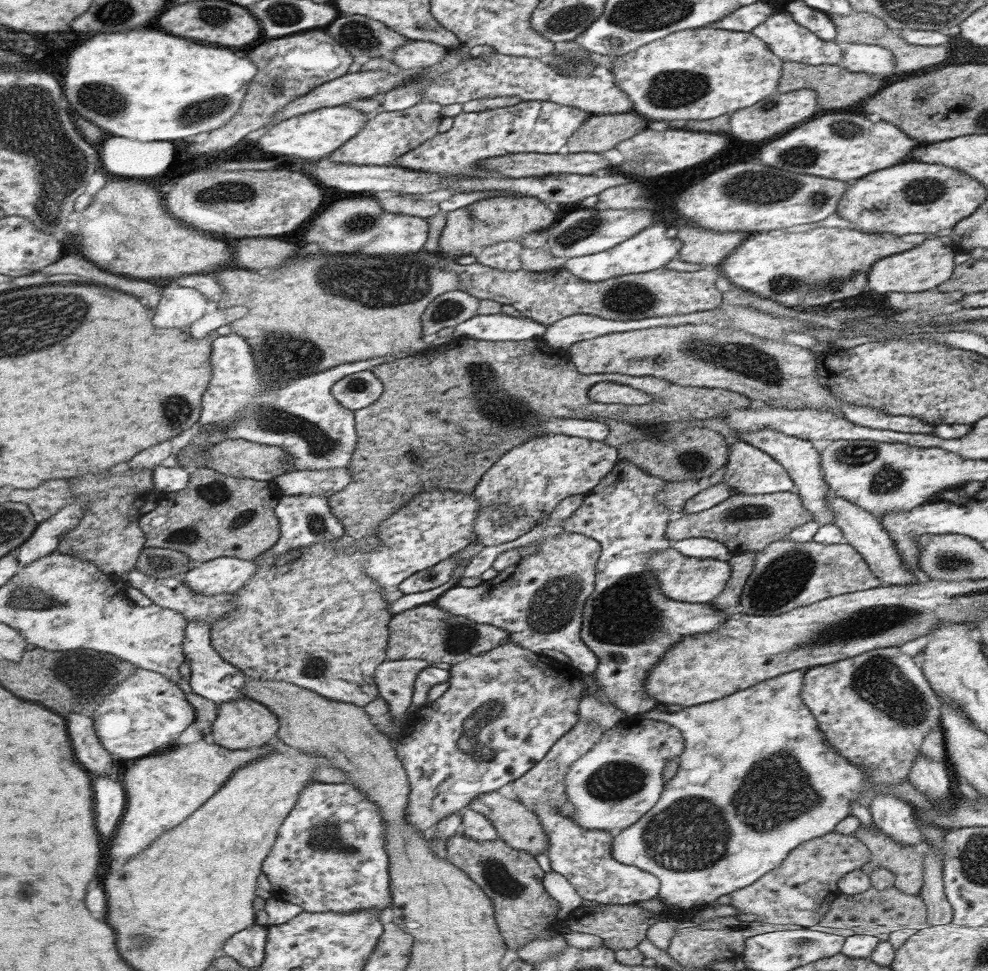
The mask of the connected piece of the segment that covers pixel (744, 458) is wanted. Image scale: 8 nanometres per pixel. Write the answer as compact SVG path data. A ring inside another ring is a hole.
M739 440L730 446L729 460L722 482L734 488L735 494L765 495L795 490L794 482L779 462L744 440Z

